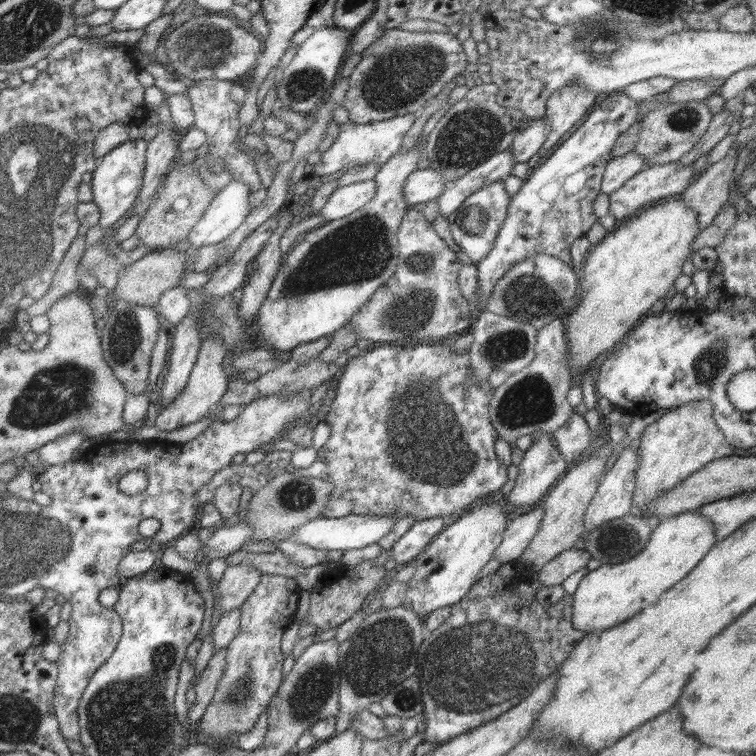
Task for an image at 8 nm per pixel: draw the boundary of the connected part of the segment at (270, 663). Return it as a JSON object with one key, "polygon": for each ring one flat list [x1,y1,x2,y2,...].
{"polygon":[[263,574,257,587,238,609,241,612,239,632,227,645,223,673,210,703,197,722,201,732,217,744,237,747,237,736,253,728,259,714,268,708,271,697,277,692,284,660,279,642,281,634,293,621,299,596,300,590,293,578]]}

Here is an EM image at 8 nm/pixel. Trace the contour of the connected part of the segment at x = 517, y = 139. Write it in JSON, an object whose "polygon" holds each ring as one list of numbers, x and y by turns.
{"polygon":[[542,117,529,120,527,126,511,139,511,144,507,148,511,150,515,163,527,162,536,154,543,145,547,133,549,133,549,124]]}

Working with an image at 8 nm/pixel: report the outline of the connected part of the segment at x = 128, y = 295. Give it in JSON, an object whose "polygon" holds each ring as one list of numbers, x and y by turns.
{"polygon":[[153,250,146,252,141,258,137,261,128,264,125,267,125,271,118,276,118,279,115,283,115,288,110,292,110,298,112,301,123,300,127,304,135,304,135,306,154,306,157,304,161,294,171,287,177,286,179,283,179,278,181,274,185,272,185,263,191,260,185,256,185,252,179,252,177,250]]}

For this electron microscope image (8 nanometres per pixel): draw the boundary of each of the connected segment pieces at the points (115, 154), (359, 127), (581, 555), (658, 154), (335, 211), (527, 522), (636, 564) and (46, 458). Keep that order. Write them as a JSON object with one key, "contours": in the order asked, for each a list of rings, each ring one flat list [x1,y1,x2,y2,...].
{"contours":[[[142,139,123,141,96,163,92,170,90,202,99,208,97,226,100,228,111,227,134,205,142,184,146,148,147,142]],[[403,114,379,122,354,124,354,126,350,121,343,122,343,124,339,125,339,134,335,136,333,143,327,150,321,153,319,162,308,168,308,173,317,180,321,176,339,172,341,168,365,166,365,164,371,164,371,162,381,166,397,150,400,150,402,138,407,133,407,130,409,130,411,124,413,124,417,114]],[[573,547,559,553,555,558,545,562,537,573,540,585,544,587,561,585,569,574,585,567,590,557,586,551,576,550]],[[693,101,654,107,641,122,637,143,633,145,633,152,645,158,644,168,653,164,667,164,676,162,697,142,705,133,707,127,715,124,715,119,707,106,701,101]],[[373,180,360,181,337,187,318,212,324,222,343,218,364,206,375,195]],[[535,505,531,510,521,513,514,520,509,520,503,532,503,538,495,548,492,558,497,558,501,564,517,561,518,556,524,552,538,532,545,506]],[[697,510,683,512,675,515,672,520,659,524,637,556,615,564,601,564,596,569,587,571,581,578,572,594,573,628,584,633,598,633,639,614,647,604,655,602,661,592,685,578,713,547,716,539,710,521,701,517]],[[69,432,69,434,63,434,55,440,46,442,36,450,39,454,37,467,42,469,69,461,73,452,84,440,87,440,87,438,83,436,83,432]]]}

